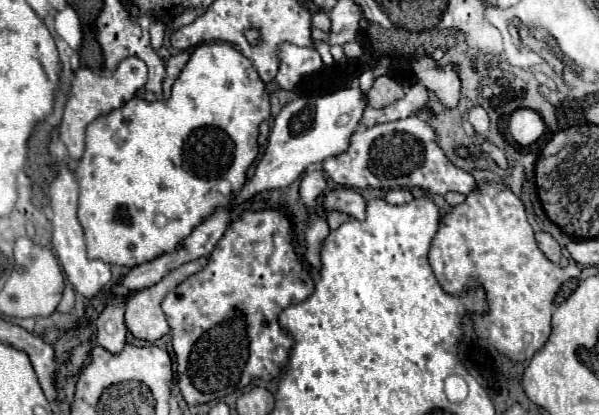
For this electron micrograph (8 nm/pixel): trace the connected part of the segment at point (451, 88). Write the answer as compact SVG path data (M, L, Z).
M427 57L425 61L413 61L413 71L417 75L417 81L423 83L431 93L435 93L443 107L457 107L461 95L461 79L457 65L447 63L441 67L433 57Z

